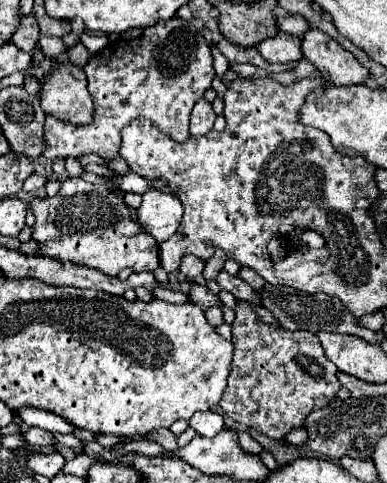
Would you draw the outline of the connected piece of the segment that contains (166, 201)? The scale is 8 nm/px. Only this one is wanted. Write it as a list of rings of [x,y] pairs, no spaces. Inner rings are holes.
[[[148,190],[146,194],[142,194],[138,220],[148,234],[152,234],[158,242],[164,242],[174,236],[180,226],[182,204],[174,194]]]

